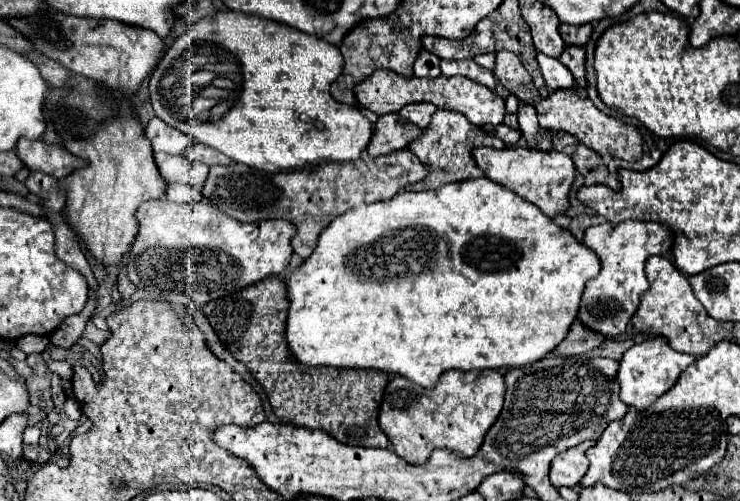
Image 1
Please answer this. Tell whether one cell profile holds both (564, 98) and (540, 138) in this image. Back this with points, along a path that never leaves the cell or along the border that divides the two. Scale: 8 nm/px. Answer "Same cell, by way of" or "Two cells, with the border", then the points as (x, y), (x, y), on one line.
Two cells, with the border (534, 104), (539, 125), (543, 129), (570, 133), (581, 141), (583, 145), (586, 145), (606, 160)

